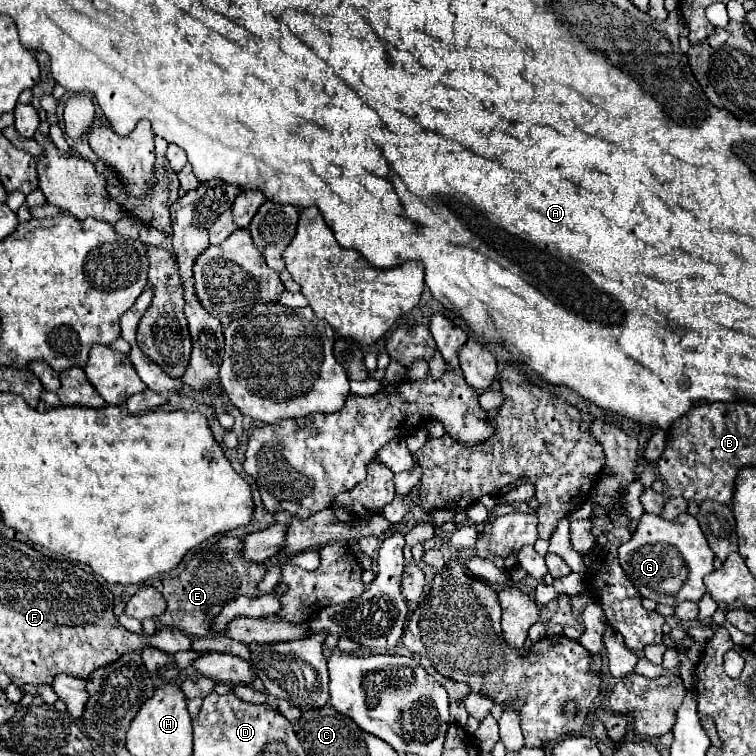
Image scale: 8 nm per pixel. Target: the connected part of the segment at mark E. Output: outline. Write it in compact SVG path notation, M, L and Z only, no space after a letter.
M218 534L194 548L184 572L168 576L162 580L162 596L168 602L166 612L158 618L164 628L180 630L186 636L206 636L208 634L208 616L216 616L222 606L236 596L256 596L256 584L264 578L266 566L246 562L240 556L242 538L230 538Z

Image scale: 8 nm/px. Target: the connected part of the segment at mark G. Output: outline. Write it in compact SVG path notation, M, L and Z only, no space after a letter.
M642 514L632 540L620 546L618 554L620 566L624 568L628 580L644 598L650 598L658 604L674 606L686 600L698 602L706 594L702 578L714 570L714 556L704 540L698 520L690 514L670 522L656 514Z

